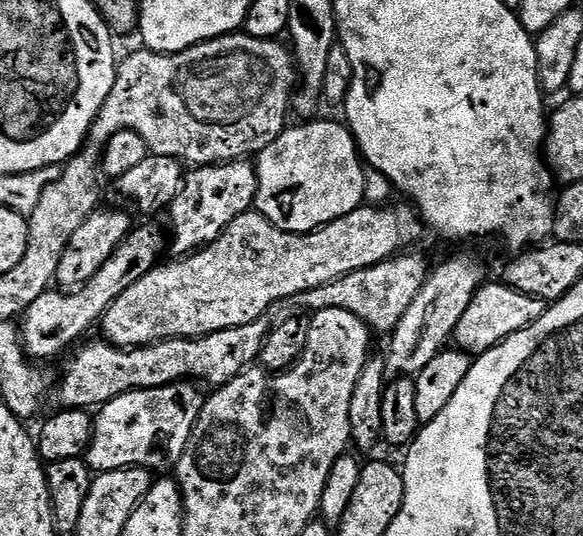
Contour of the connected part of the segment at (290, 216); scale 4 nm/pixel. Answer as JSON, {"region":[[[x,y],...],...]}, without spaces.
{"region":[[[309,119],[304,123],[297,123],[301,125],[290,124],[266,149],[261,150],[255,157],[255,164],[257,166],[256,212],[263,214],[267,220],[275,223],[275,227],[279,227],[288,233],[314,233],[317,229],[324,227],[324,225],[330,225],[335,219],[343,219],[343,215],[351,215],[351,211],[362,208],[363,202],[365,201],[365,174],[367,169],[363,164],[363,158],[358,150],[357,140],[354,139],[348,124],[342,123],[340,120],[338,120],[339,122],[317,120]]]}

